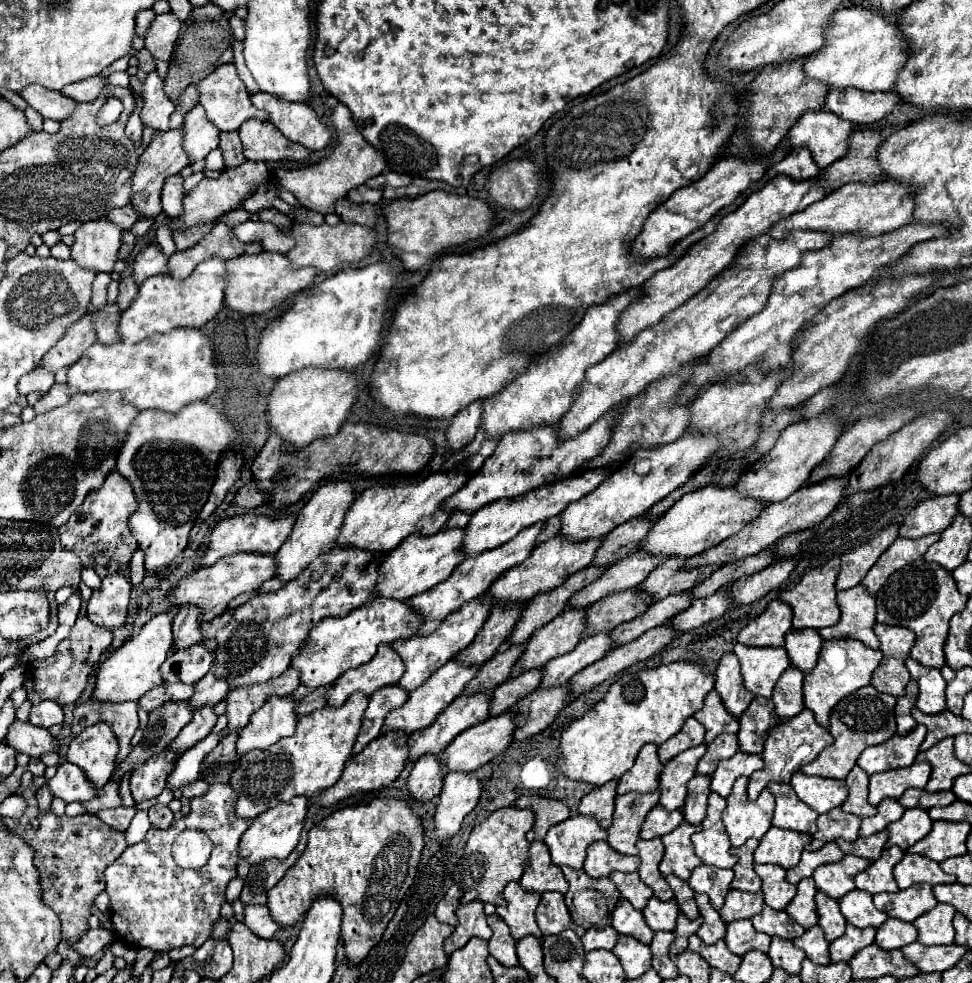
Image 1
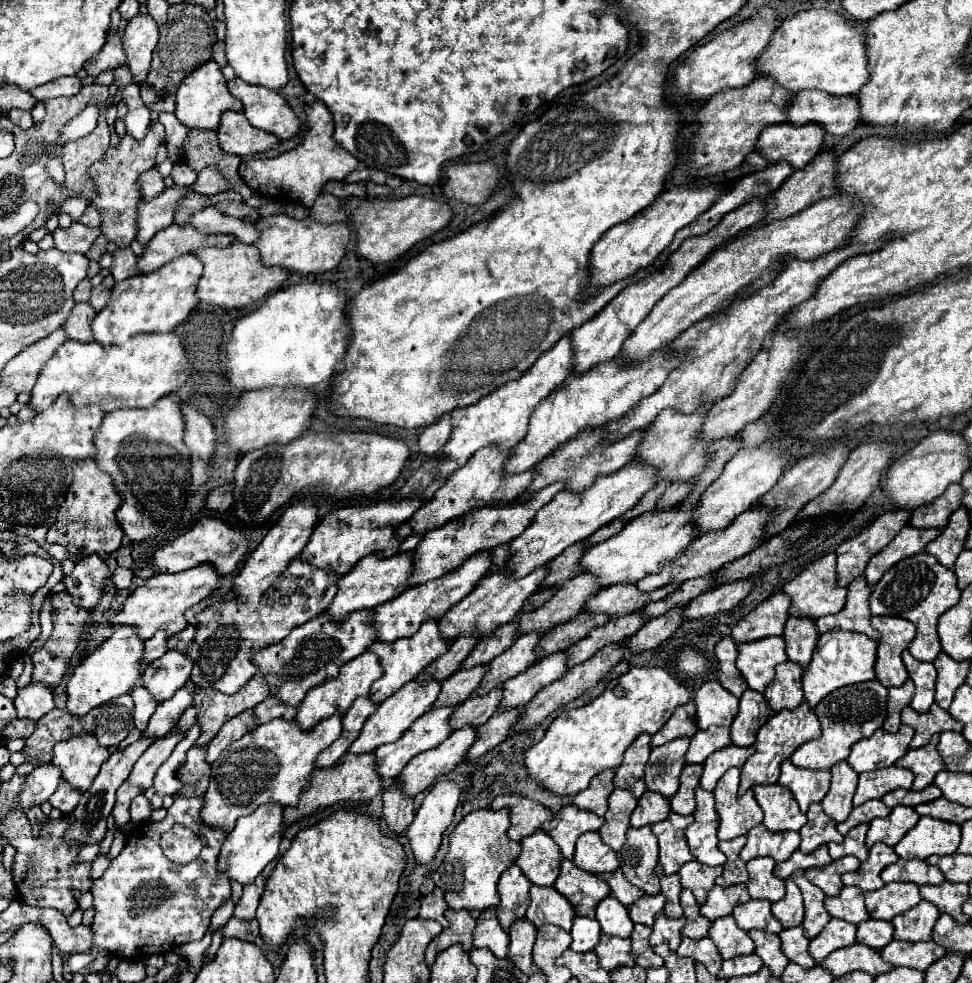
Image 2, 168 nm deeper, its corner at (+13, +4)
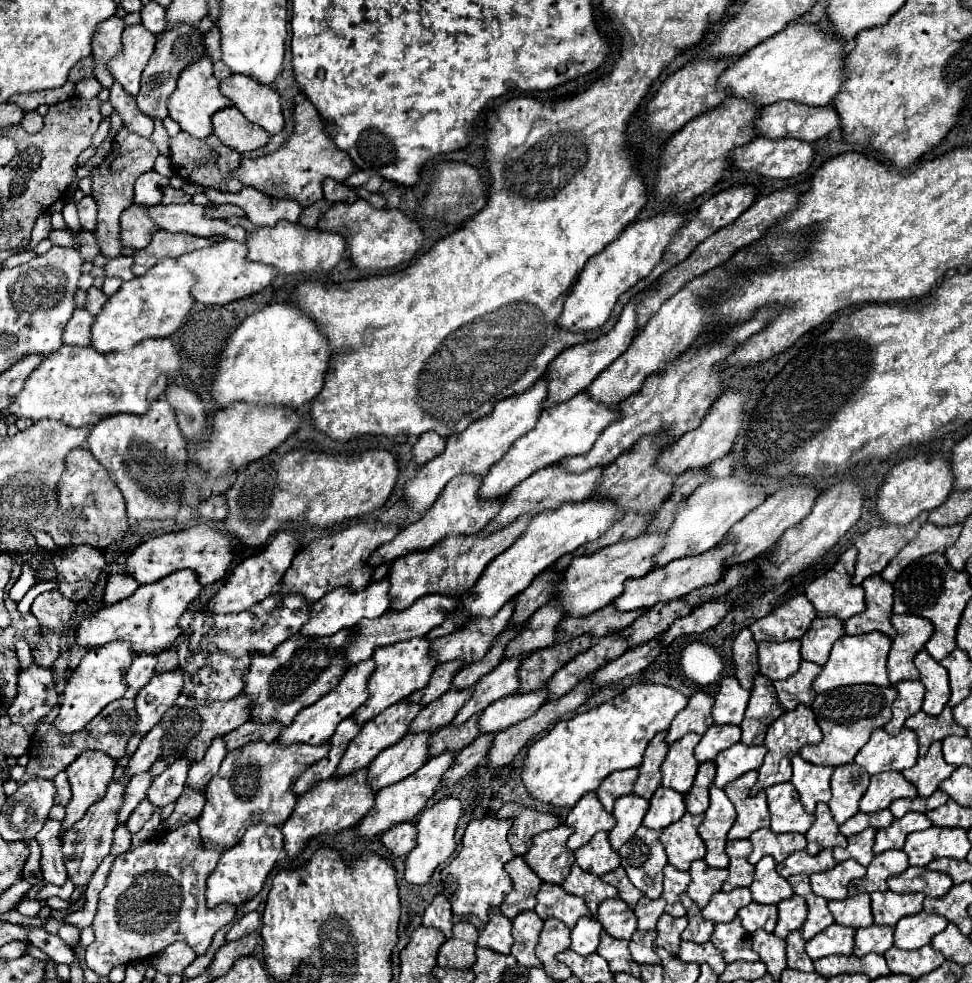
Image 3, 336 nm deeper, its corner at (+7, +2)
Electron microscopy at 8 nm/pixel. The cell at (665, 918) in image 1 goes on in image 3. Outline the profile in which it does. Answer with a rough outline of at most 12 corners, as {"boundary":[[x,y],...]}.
{"boundary":[[643,896],[635,906],[641,930],[655,930],[663,898]]}

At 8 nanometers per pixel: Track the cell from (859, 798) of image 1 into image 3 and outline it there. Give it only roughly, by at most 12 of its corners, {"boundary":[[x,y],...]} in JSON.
{"boundary":[[855,762],[835,768],[829,810],[837,824],[859,812],[869,774]]}

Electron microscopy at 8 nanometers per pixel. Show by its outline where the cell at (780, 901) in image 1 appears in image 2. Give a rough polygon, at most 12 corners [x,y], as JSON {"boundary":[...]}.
{"boundary":[[775,860],[747,862],[751,898],[777,902],[785,896],[783,880],[773,876]]}

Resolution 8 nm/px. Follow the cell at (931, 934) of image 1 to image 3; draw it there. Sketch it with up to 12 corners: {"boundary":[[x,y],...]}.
{"boundary":[[927,912],[895,926],[895,946],[917,950],[943,932],[947,918]]}

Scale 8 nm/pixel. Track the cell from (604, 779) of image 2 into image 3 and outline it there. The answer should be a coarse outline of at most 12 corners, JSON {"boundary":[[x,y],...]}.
{"boundary":[[639,768],[613,772],[597,796],[607,812],[633,792]]}

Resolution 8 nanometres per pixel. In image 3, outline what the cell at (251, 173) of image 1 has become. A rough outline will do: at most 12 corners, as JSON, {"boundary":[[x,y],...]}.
{"boundary":[[131,204],[121,214],[121,244],[145,248],[157,224],[147,208]]}

